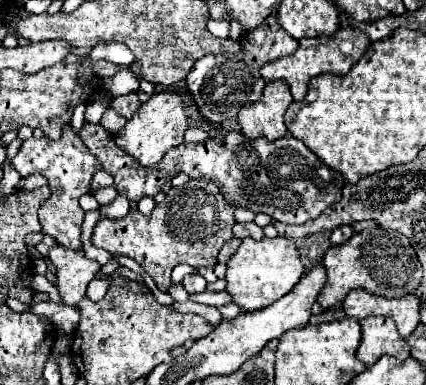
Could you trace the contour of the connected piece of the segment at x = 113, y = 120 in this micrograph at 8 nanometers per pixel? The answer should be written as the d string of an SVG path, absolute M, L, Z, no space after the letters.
M109 107L103 114L100 124L108 133L115 135L125 126L126 122L124 117Z

